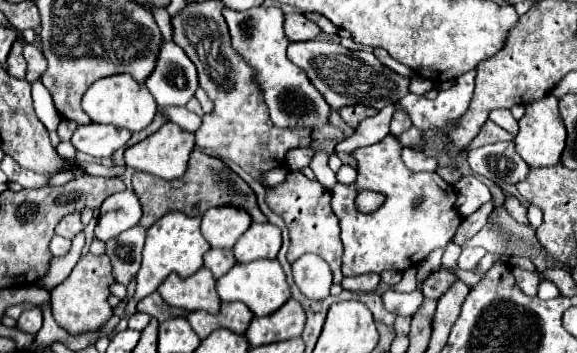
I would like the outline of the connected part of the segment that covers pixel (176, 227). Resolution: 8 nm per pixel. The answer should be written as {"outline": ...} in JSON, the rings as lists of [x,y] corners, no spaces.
{"outline":[[[167,213],[165,217],[161,217],[155,225],[151,225],[147,229],[143,263],[137,273],[137,291],[135,291],[135,297],[129,299],[129,305],[127,305],[129,315],[135,313],[137,301],[147,297],[149,293],[157,291],[157,287],[163,283],[163,279],[169,273],[175,271],[181,277],[187,277],[203,267],[203,255],[211,249],[211,245],[203,239],[203,235],[199,231],[199,223],[201,223],[201,217],[189,217],[185,213]]]}

